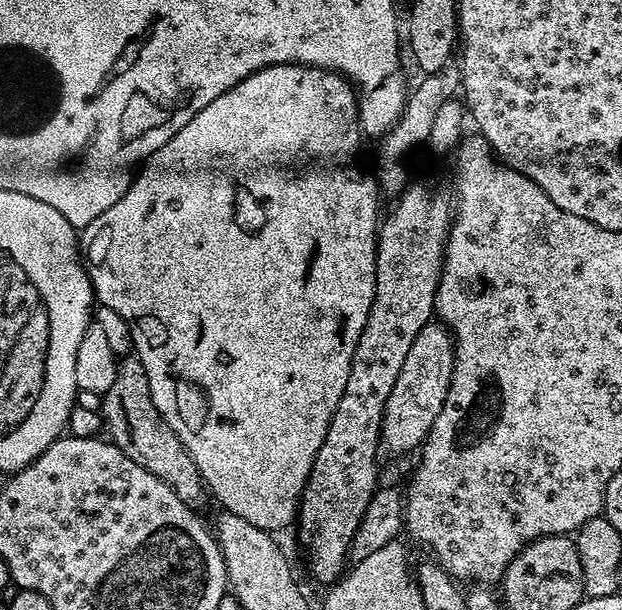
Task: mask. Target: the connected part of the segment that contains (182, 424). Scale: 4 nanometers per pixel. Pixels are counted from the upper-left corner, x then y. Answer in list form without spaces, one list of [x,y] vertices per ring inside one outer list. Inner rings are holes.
[[[277,64],[256,70],[248,78],[244,78],[232,90],[220,94],[220,98],[212,98],[188,126],[176,130],[160,150],[151,154],[149,160],[141,165],[140,171],[135,175],[134,181],[128,186],[124,198],[120,202],[108,206],[96,222],[92,222],[87,228],[80,232],[80,252],[84,257],[84,267],[90,276],[90,285],[94,288],[94,298],[99,305],[108,307],[120,314],[128,324],[128,330],[131,331],[131,342],[133,351],[138,360],[143,364],[144,371],[148,376],[148,383],[151,387],[152,401],[156,409],[159,410],[163,418],[168,422],[168,426],[175,431],[176,437],[187,448],[188,454],[192,456],[192,461],[196,462],[199,468],[199,474],[202,476],[202,482],[208,489],[209,495],[214,496],[222,503],[221,507],[225,511],[236,514],[236,518],[244,518],[244,522],[252,522],[252,526],[260,526],[260,530],[271,534],[278,534],[281,528],[286,528],[295,523],[298,515],[298,506],[302,503],[302,492],[306,489],[306,483],[310,477],[312,466],[316,462],[316,454],[328,434],[328,426],[332,422],[332,414],[336,414],[336,406],[344,394],[344,386],[348,386],[348,374],[352,366],[352,358],[356,350],[356,342],[368,322],[368,314],[372,310],[374,301],[374,291],[376,290],[376,250],[378,249],[378,226],[380,223],[380,211],[378,212],[378,196],[380,189],[378,181],[373,175],[370,176],[364,169],[358,165],[358,136],[360,129],[358,126],[358,98],[355,89],[345,76],[339,72],[329,72],[327,68],[310,68],[306,64]]]

